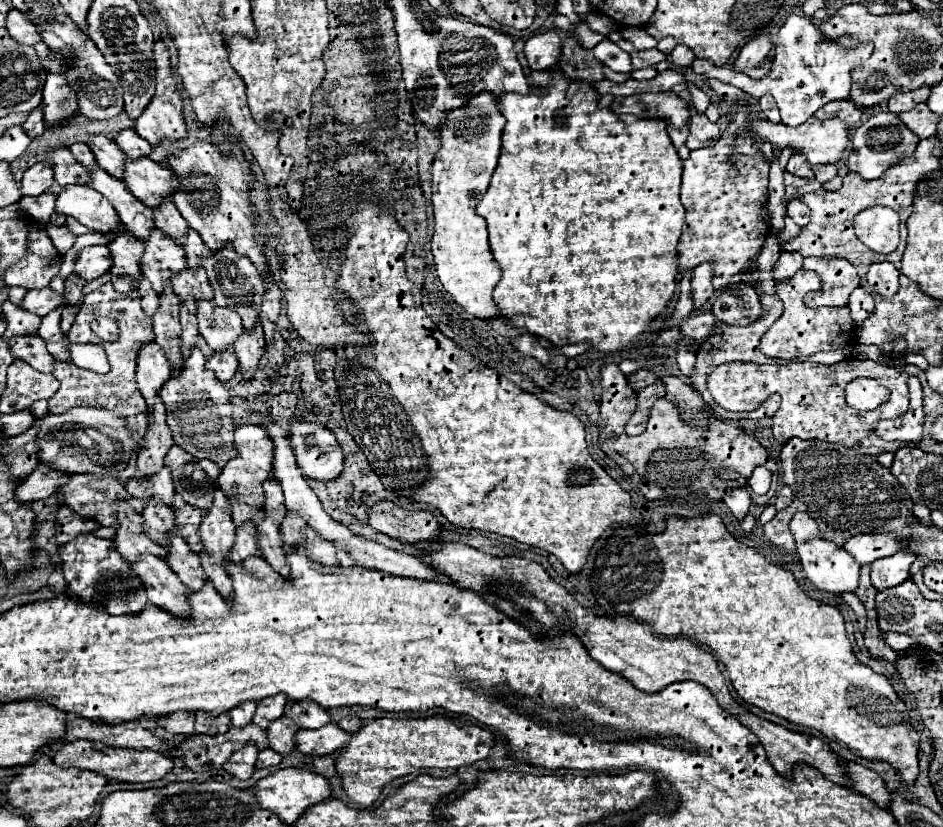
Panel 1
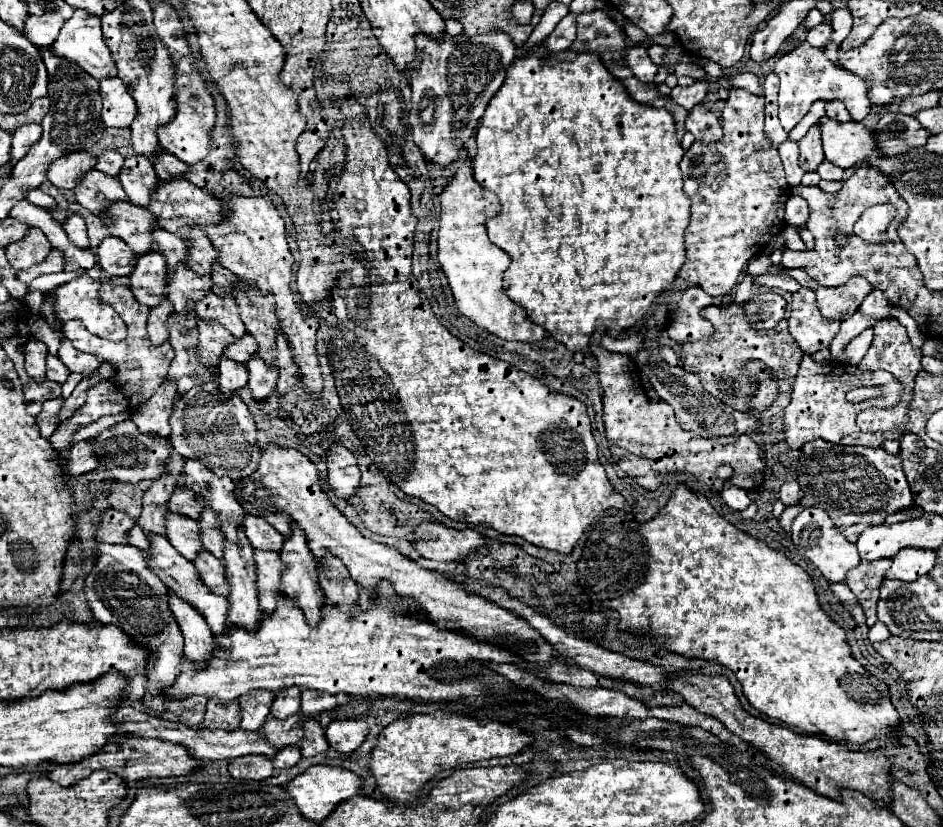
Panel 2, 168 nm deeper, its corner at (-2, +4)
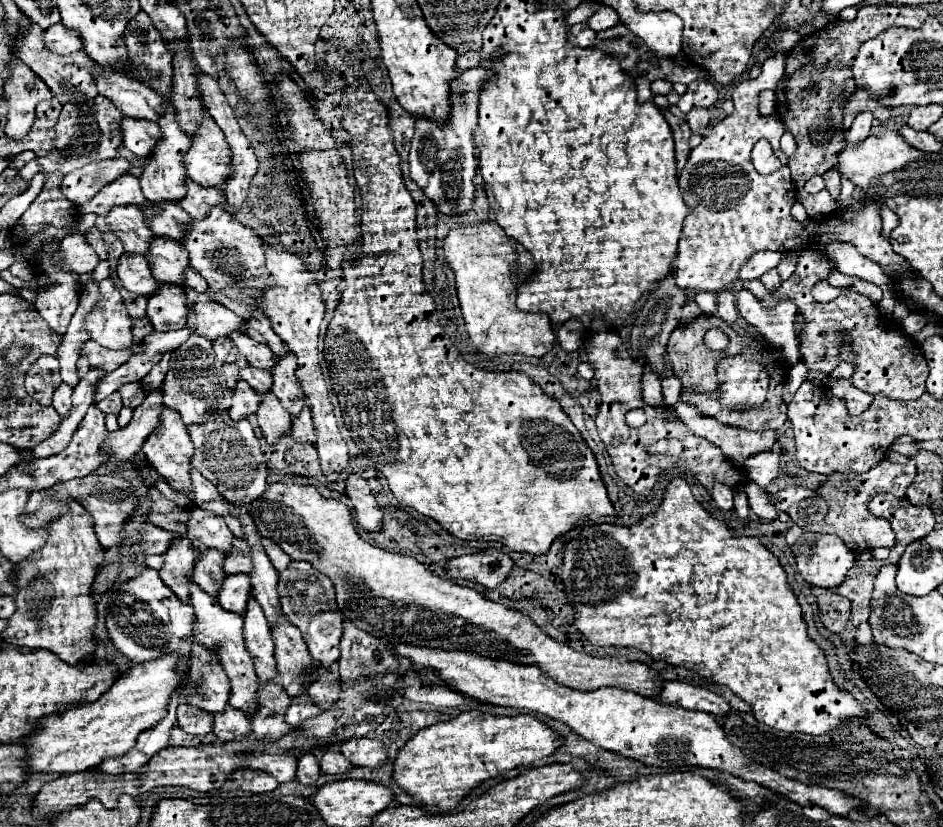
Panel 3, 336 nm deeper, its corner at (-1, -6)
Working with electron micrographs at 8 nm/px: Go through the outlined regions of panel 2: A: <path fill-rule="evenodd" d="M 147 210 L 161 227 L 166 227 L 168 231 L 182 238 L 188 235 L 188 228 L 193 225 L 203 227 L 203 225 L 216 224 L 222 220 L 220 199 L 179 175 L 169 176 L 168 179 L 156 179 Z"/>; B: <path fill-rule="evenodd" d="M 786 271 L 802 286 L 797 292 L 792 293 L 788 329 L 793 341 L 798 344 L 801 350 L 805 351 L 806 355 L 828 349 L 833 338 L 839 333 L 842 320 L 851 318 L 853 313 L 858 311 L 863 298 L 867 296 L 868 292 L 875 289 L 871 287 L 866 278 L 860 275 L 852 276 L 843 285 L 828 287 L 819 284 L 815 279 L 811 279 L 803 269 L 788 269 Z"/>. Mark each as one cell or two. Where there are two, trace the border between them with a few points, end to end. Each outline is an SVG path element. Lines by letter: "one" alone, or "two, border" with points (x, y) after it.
A: one
B: two, border (802, 287), (808, 286), (814, 292), (815, 304), (824, 315), (841, 321)

